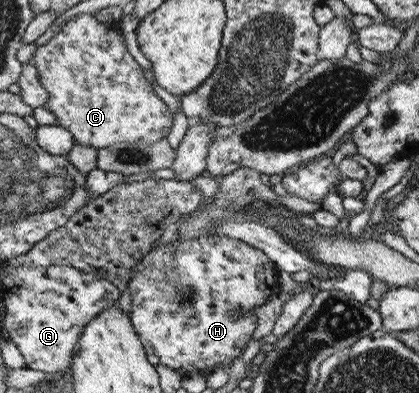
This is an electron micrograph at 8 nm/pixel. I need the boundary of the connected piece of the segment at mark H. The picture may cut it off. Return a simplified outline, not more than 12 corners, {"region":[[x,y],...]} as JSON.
{"region":[[227,235],[175,240],[129,280],[146,354],[213,374],[280,290]]}

